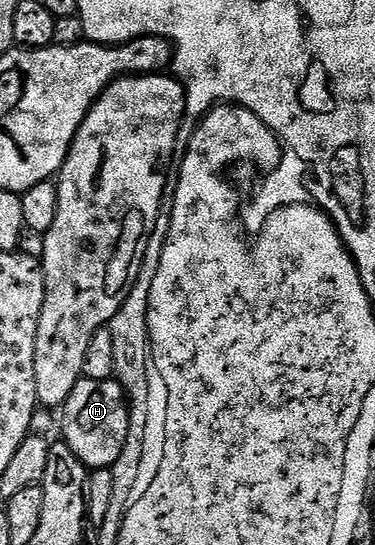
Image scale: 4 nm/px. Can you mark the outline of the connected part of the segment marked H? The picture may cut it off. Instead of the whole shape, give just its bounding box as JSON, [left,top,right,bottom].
[61,377,131,470]

